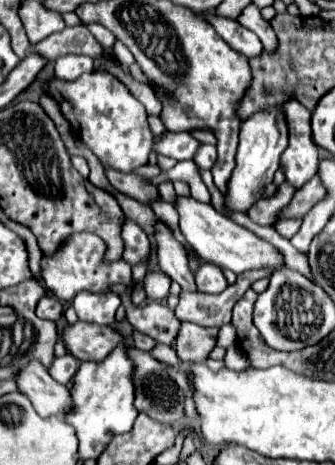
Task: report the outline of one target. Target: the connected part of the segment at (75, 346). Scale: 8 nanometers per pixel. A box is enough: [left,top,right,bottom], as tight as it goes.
[62,322,122,362]

